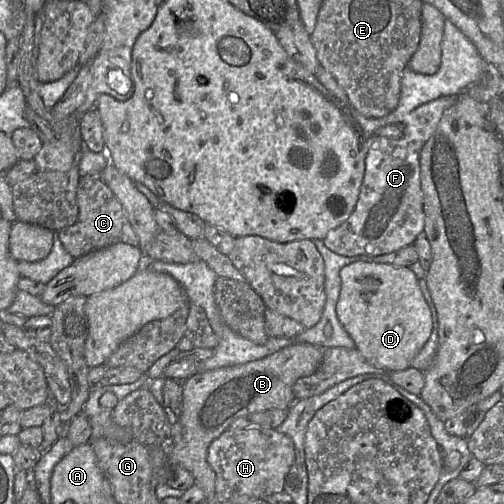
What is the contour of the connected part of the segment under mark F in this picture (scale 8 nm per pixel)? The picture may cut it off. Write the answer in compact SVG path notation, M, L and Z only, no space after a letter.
M458 94L441 96L411 111L402 122L404 131L400 138L394 139L377 135L370 135L367 138L365 172L357 203L349 218L337 228L330 230L322 240L329 250L347 257L375 257L413 245L423 232L425 222L420 180L420 151L436 130L443 113L452 107L458 98Z

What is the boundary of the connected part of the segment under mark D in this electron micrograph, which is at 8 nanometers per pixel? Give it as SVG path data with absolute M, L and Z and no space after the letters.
M355 261L340 270L341 289L336 314L355 343L355 348L373 366L387 373L401 371L411 362L430 337L433 322L431 311L421 293L418 280L409 267Z

